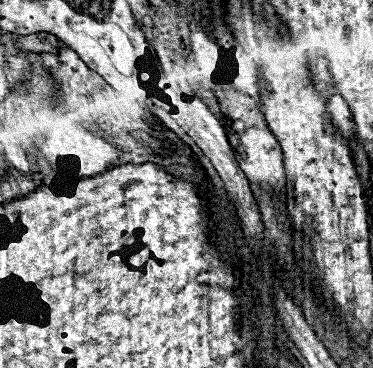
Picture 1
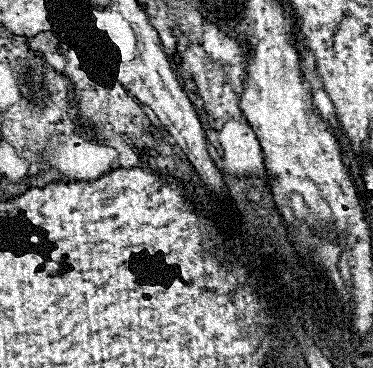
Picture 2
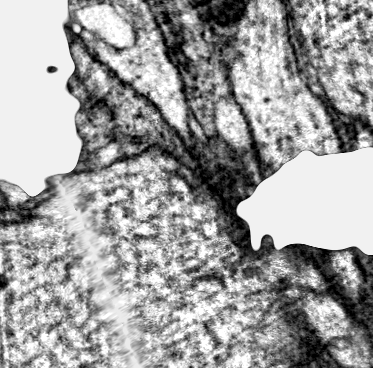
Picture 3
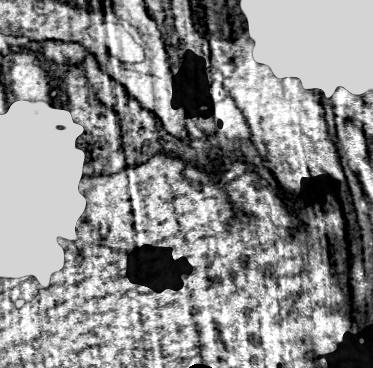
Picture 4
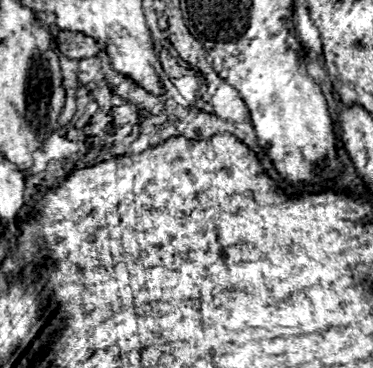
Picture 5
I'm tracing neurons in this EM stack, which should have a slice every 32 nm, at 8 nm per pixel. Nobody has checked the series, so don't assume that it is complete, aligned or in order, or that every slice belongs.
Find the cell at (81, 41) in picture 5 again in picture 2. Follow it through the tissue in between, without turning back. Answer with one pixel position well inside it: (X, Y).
(46, 43)

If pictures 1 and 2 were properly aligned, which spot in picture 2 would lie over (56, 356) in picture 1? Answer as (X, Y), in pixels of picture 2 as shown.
(59, 351)

